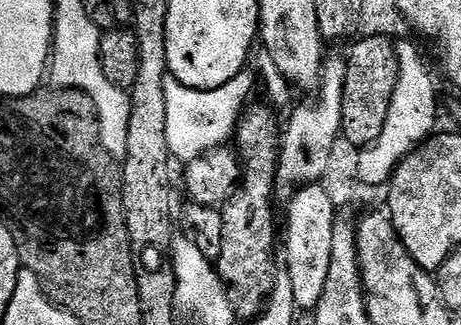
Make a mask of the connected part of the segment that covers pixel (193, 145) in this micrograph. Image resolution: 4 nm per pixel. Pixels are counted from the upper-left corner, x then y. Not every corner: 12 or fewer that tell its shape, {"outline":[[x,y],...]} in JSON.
{"outline":[[244,71],[216,89],[167,76],[167,151],[182,163],[226,146],[251,93]]}

